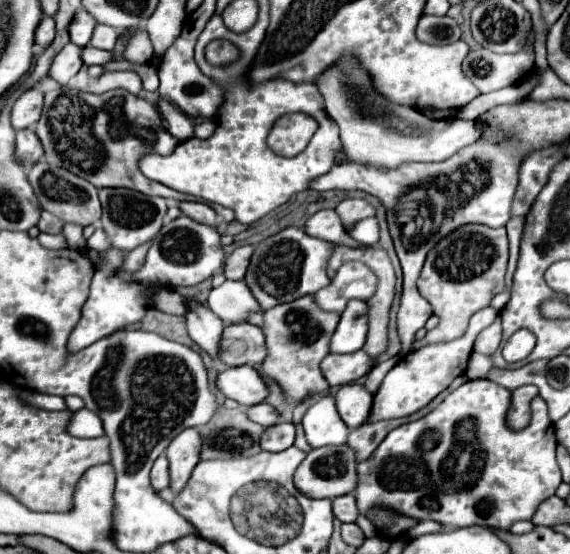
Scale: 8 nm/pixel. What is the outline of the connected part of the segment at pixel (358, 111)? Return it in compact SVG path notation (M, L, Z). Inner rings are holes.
M343 57L339 63L335 63L335 67L331 67L331 71L327 71L327 75L321 75L319 83L315 83L325 97L329 109L327 113L341 129L341 143L351 161L381 169L397 169L403 163L417 161L445 161L459 149L481 139L485 125L479 121L435 121L409 107L393 107L393 103L387 103L381 95L375 93L369 75L365 75L365 71L357 65L359 63L355 63L355 59ZM401 113L409 115L401 117Z

